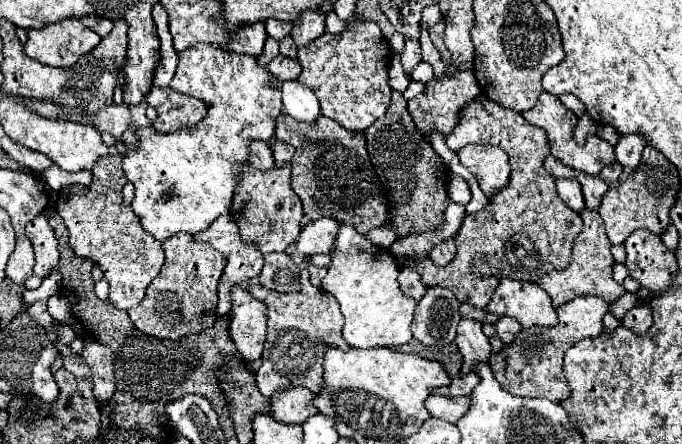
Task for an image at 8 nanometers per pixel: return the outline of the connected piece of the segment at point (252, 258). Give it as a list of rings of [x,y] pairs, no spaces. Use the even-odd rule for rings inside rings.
[[[219,216],[205,232],[195,234],[195,240],[211,244],[215,250],[219,250],[221,254],[225,254],[225,258],[227,258],[225,272],[223,272],[223,276],[219,280],[219,306],[217,306],[217,312],[219,312],[219,316],[229,316],[229,310],[231,310],[231,288],[239,286],[243,282],[249,282],[251,278],[255,278],[255,276],[261,274],[263,254],[255,246],[249,246],[249,244],[245,244],[241,240],[239,228],[237,228],[237,224],[229,216]]]

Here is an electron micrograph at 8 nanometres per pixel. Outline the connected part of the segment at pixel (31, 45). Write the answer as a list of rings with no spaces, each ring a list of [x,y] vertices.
[[[65,18],[57,24],[31,28],[27,34],[25,52],[41,64],[65,68],[91,52],[99,42],[101,36],[83,26],[79,18]]]

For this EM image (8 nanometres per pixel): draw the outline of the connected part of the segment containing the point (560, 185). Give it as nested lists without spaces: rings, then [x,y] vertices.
[[[569,178],[569,180],[555,180],[557,184],[557,194],[559,198],[575,212],[583,212],[585,210],[585,200],[581,194],[581,186],[577,182],[577,178]]]

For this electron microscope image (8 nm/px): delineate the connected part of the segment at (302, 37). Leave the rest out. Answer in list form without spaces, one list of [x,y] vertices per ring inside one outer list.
[[[319,6],[319,10],[305,10],[299,20],[293,24],[293,30],[291,30],[291,38],[293,42],[301,48],[301,46],[307,46],[311,40],[319,38],[321,34],[325,34],[325,14],[331,10],[329,8],[323,8]]]

